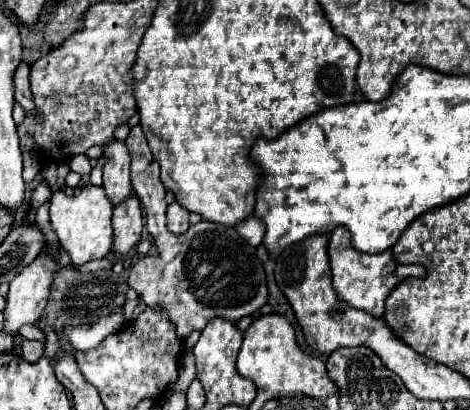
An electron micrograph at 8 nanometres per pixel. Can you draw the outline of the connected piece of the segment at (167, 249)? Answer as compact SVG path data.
M141 126L131 128L125 144L131 154L133 190L145 206L147 228L159 248L159 258L163 260L155 262L151 272L131 272L129 286L149 308L157 308L169 316L169 320L177 326L177 338L181 340L185 340L193 330L203 330L213 318L237 322L239 318L257 312L267 302L267 282L257 254L253 260L253 246L247 244L243 236L237 240L237 232L233 228L207 220L199 222L199 240L185 240L185 236L171 234L165 226L165 188L159 180L159 164L151 156Z

